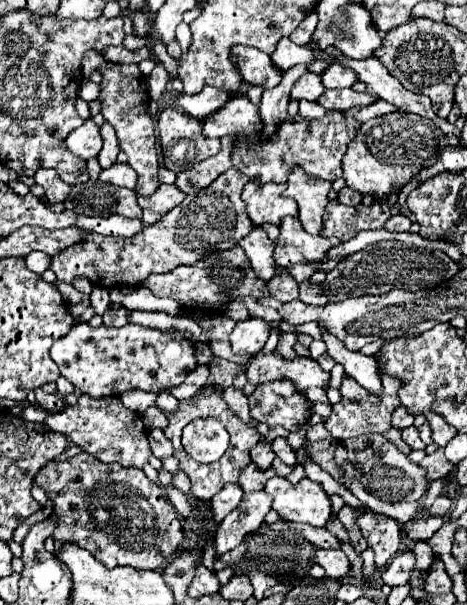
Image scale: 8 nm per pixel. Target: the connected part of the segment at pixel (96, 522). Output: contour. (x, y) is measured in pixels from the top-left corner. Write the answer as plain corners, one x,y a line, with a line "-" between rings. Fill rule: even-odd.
80,451
78,455
66,461
48,463
38,471
34,481
54,501
54,513
58,515
56,531
52,535
56,543
56,551
60,551
64,543
76,543
78,547
88,549
108,569
114,569
118,565
128,565
134,569
152,569
152,571
168,565
178,553
178,547
184,537
182,525
178,521
178,513
164,497
164,489
152,483
142,469
120,467
114,463
112,465
100,463
96,457

